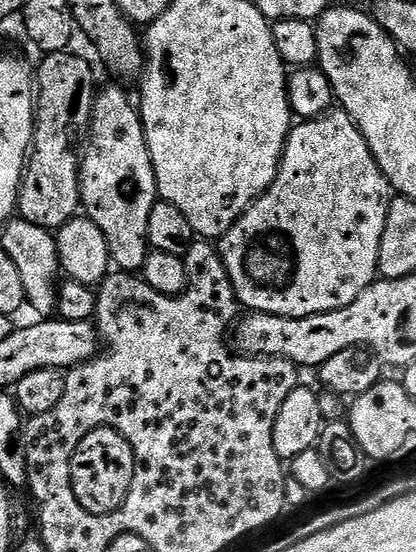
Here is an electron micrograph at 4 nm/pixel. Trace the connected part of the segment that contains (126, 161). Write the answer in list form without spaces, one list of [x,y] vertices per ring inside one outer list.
[[[116,85],[99,90],[96,100],[92,102],[91,133],[88,150],[85,153],[83,150],[80,163],[80,204],[86,216],[106,235],[111,264],[125,273],[136,273],[143,270],[150,252],[148,224],[150,211],[157,203],[158,194],[154,163],[150,159],[140,110],[134,104],[133,98],[132,101],[128,98],[126,90],[119,89]]]

